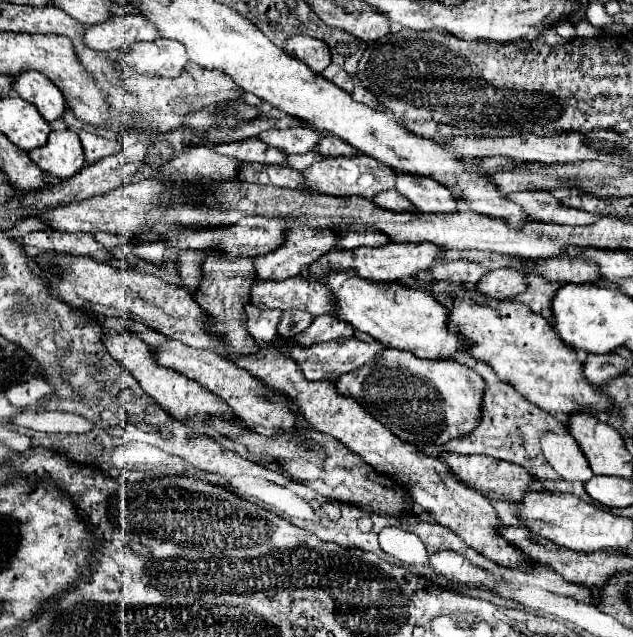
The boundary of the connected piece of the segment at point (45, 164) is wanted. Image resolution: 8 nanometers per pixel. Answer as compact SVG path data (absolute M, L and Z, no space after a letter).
M73 130L51 132L47 144L37 150L31 150L29 156L43 172L59 180L75 176L85 166L83 146Z

